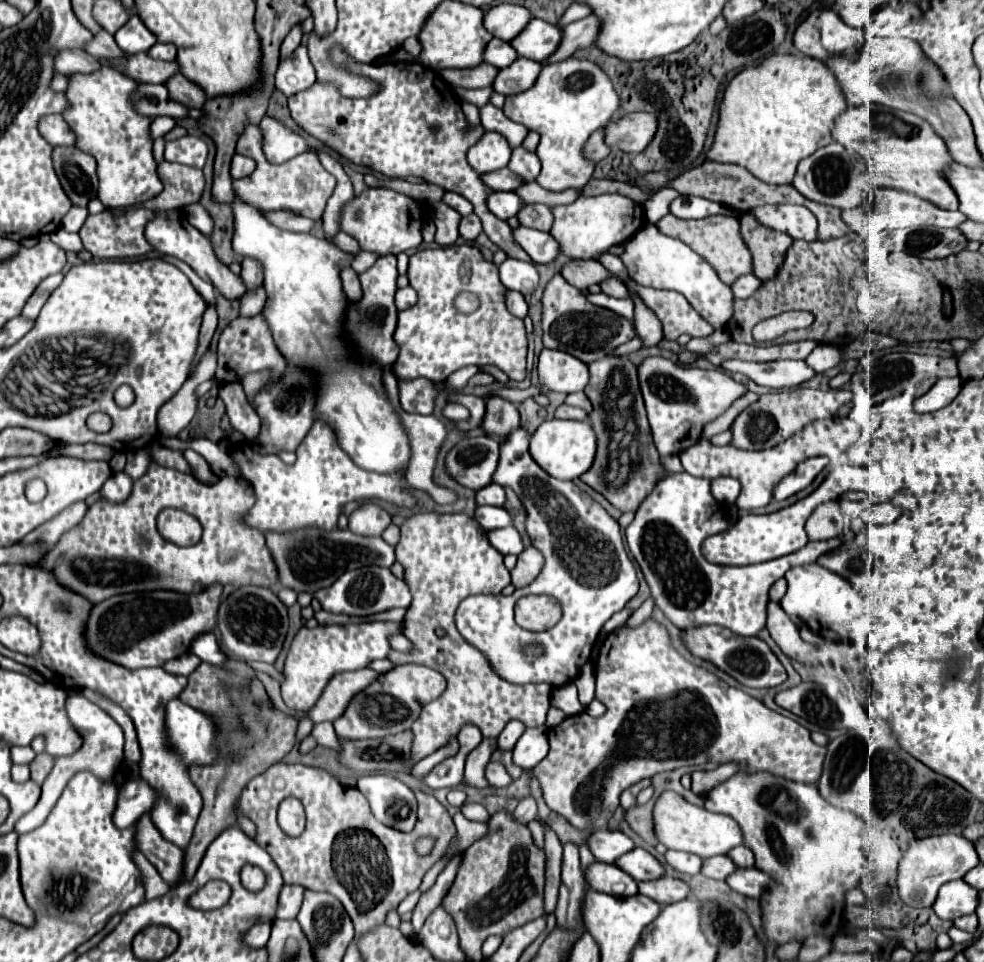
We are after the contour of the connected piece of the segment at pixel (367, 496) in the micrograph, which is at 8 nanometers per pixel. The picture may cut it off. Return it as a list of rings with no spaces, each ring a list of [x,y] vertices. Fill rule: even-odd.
[[[317,420],[305,440],[299,444],[297,460],[293,466],[283,464],[275,454],[257,452],[249,442],[237,444],[229,454],[237,464],[239,476],[253,486],[257,498],[253,508],[243,514],[241,522],[257,528],[263,534],[285,534],[301,528],[319,528],[327,532],[335,530],[347,502],[385,500],[403,508],[413,508],[417,504],[417,498],[407,486],[403,470],[379,474],[355,466],[349,454],[339,446],[335,430],[323,420]]]

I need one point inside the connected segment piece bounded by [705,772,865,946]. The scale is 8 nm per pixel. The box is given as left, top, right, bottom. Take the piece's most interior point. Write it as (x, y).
(813, 850)

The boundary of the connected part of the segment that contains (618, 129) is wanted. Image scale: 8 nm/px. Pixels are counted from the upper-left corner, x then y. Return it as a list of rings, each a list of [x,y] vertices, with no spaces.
[[[647,112],[625,114],[623,118],[607,126],[607,144],[617,146],[623,152],[637,154],[651,144],[657,126],[659,122],[655,114],[647,114]]]

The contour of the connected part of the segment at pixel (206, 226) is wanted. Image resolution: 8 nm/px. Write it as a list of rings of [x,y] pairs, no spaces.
[[[191,204],[191,206],[185,208],[185,212],[187,212],[189,222],[191,222],[197,230],[201,230],[205,236],[211,236],[211,234],[213,234],[213,230],[215,230],[213,218],[211,218],[211,214],[209,214],[201,204]]]

